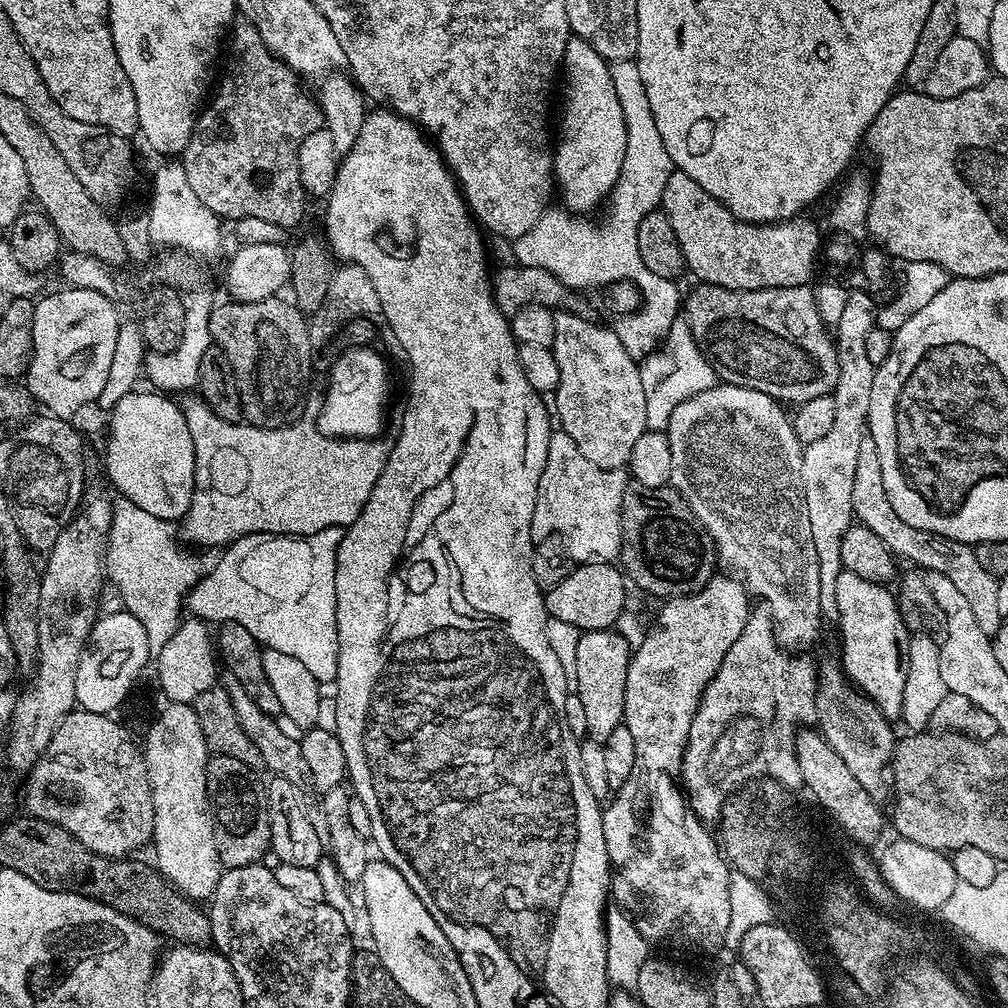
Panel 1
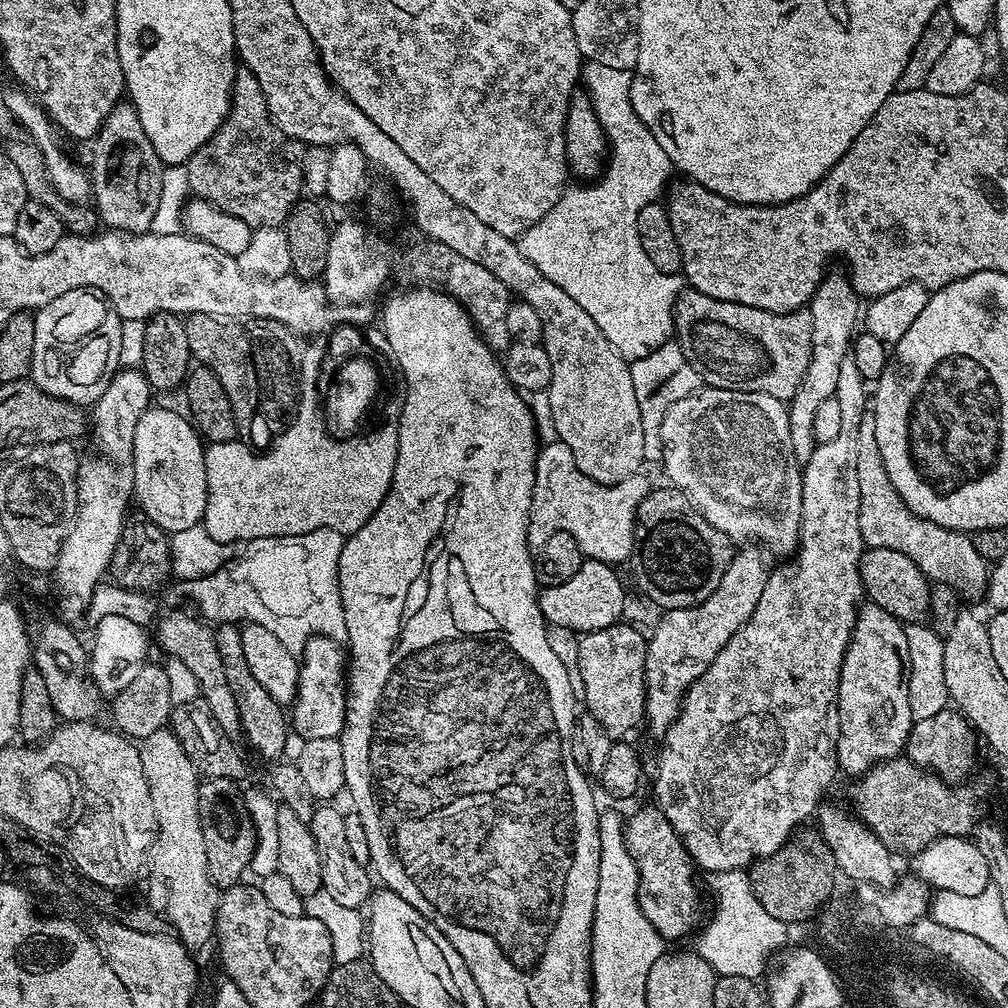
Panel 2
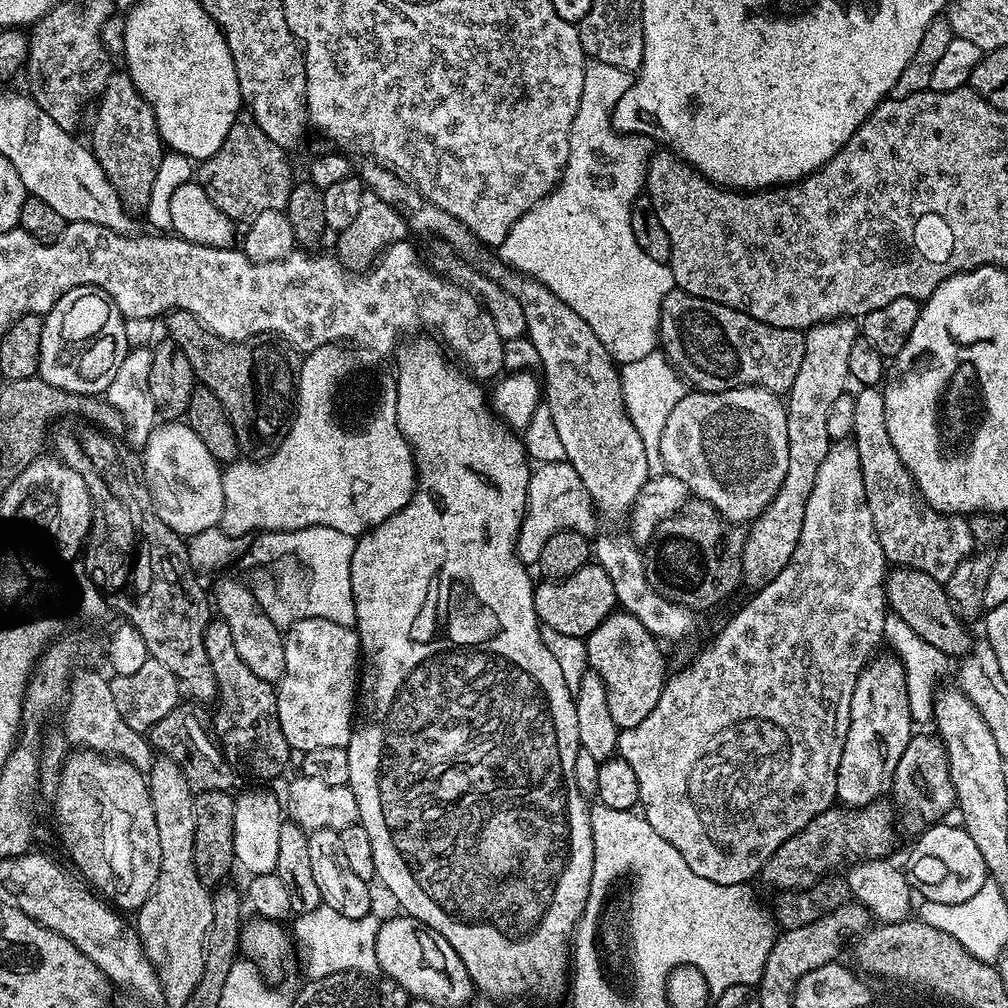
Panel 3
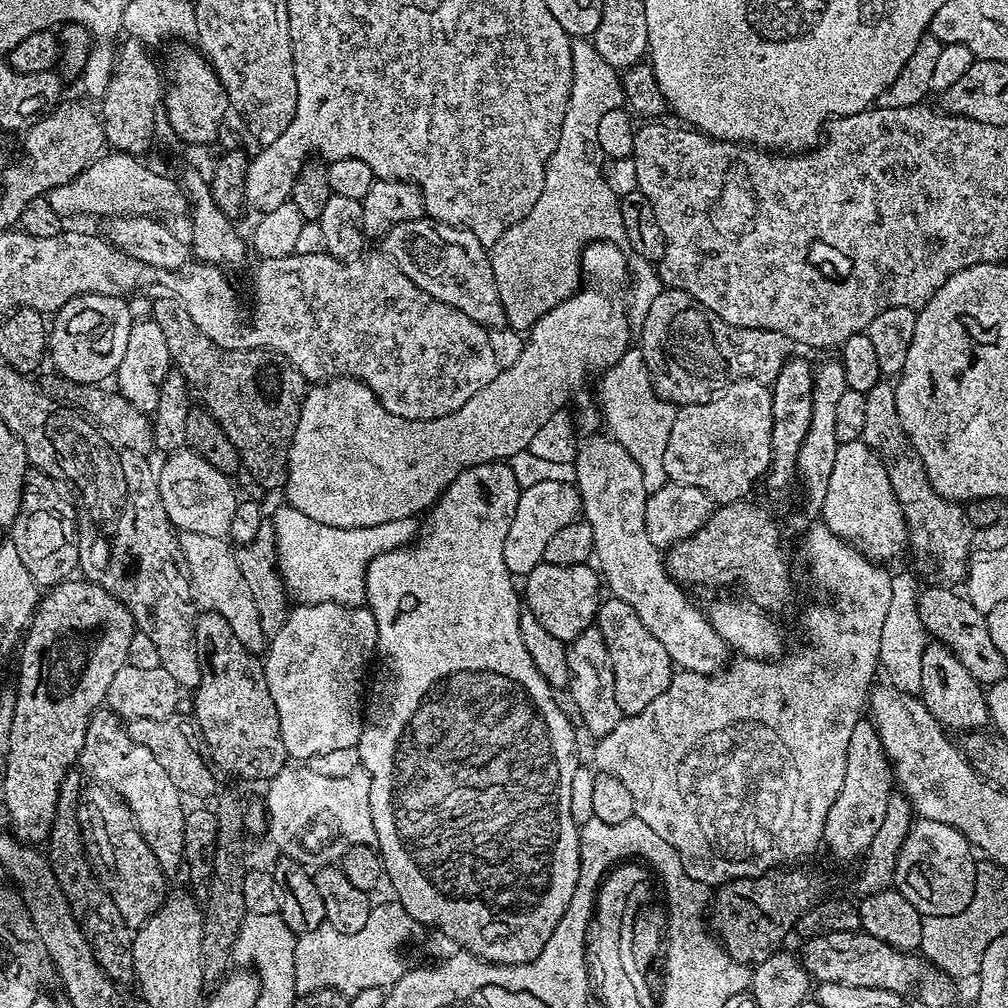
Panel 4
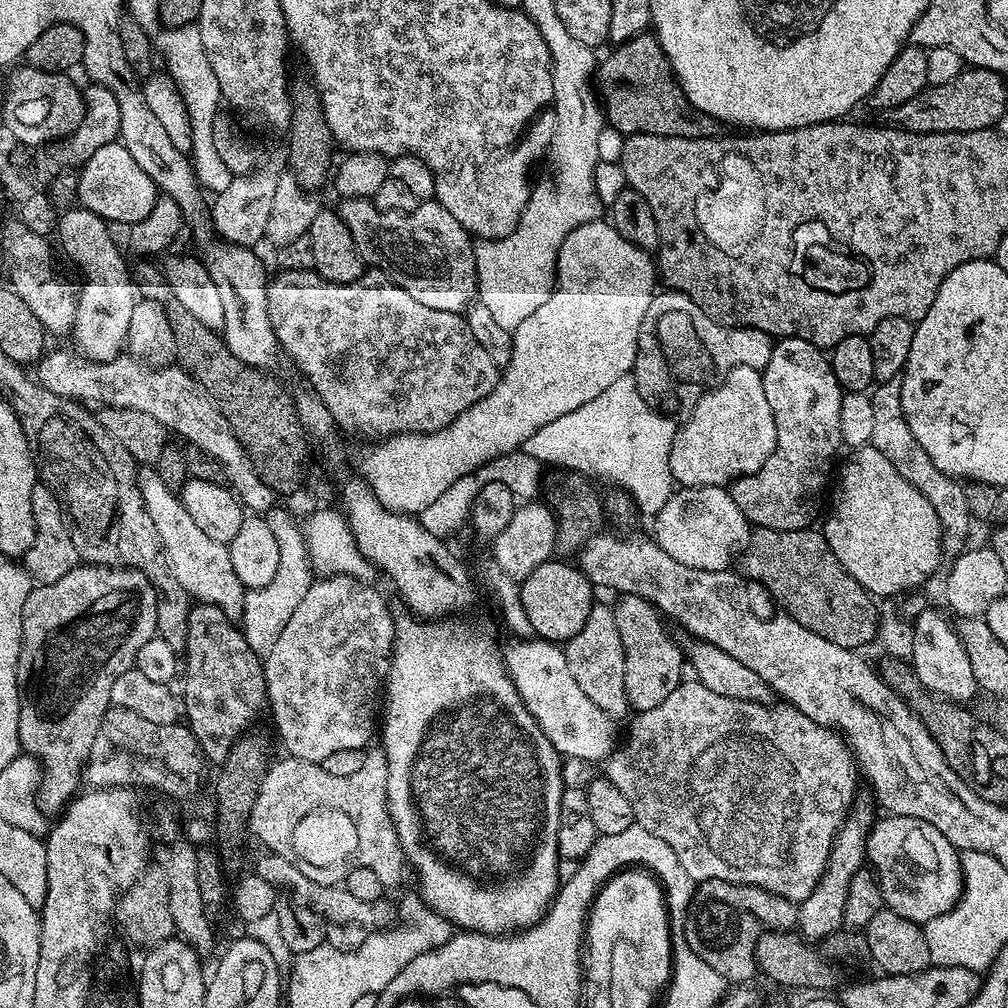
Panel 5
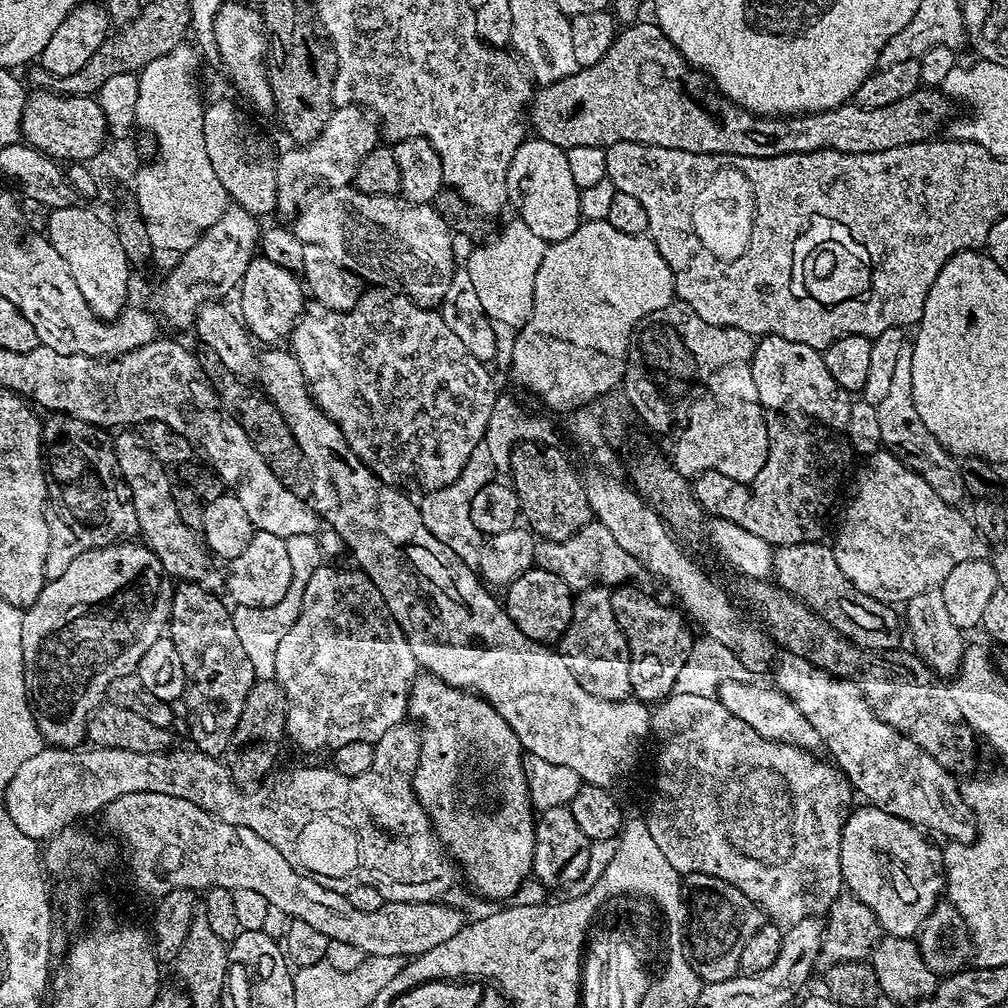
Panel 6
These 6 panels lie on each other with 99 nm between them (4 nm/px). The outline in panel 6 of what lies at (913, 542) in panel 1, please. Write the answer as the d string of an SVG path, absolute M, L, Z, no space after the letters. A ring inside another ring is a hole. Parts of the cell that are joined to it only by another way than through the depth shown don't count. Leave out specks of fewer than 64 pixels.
M906 346L898 353L898 363L894 369L894 375L886 393L886 398L882 398L882 402L875 404L878 410L878 423L882 429L882 445L893 456L897 456L906 467L917 472L930 485L930 490L934 490L934 494L938 494L938 498L942 498L942 502L956 506L961 503L959 500L965 499L966 496L962 486L962 474L959 467L954 463L953 457L945 452L938 440L934 438L934 434L930 434L930 430L926 430L922 418L918 418L918 410L914 410L914 394L912 393L912 383L910 382L911 365L912 350L911 347Z

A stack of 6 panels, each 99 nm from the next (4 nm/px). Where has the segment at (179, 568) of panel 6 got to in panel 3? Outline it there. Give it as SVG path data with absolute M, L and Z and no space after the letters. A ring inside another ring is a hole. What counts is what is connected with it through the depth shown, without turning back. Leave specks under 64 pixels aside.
M220 580L214 592L214 612L219 619L230 626L230 634L234 637L234 647L242 662L250 666L250 671L258 674L267 684L275 685L284 673L284 637L281 629L258 606L254 594L249 590L247 583L236 580Z

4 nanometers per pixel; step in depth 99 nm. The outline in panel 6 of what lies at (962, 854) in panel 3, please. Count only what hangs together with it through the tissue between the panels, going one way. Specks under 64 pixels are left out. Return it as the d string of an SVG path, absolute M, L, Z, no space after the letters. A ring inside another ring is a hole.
M863 807L857 812L856 809L849 811L840 835L840 865L844 888L870 908L887 935L915 937L924 925L924 919L941 903L946 888L941 849L936 849L928 841L931 839L910 822L894 818L894 814L886 814L886 810L881 808Z

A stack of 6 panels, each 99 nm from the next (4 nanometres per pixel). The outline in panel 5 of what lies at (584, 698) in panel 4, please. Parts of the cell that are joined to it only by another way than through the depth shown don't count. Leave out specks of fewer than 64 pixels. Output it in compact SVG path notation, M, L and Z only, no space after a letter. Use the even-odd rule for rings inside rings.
M593 603L582 630L578 630L574 638L567 640L563 649L566 662L570 662L570 674L574 674L574 682L578 682L578 687L585 692L586 698L590 698L590 702L594 702L598 710L610 717L627 717L630 709L626 698L626 662L622 638L618 634L618 626L614 626L611 607L607 603Z

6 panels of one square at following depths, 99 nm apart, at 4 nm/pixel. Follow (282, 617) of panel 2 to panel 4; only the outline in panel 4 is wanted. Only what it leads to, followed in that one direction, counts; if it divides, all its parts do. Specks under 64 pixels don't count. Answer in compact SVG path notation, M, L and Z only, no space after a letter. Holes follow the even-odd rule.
M281 506L270 516L276 531L276 566L284 580L284 590L297 605L341 604L359 608L365 603L366 570L378 554L402 548L419 533L420 516L382 522L369 528L339 528L314 522L302 510Z

